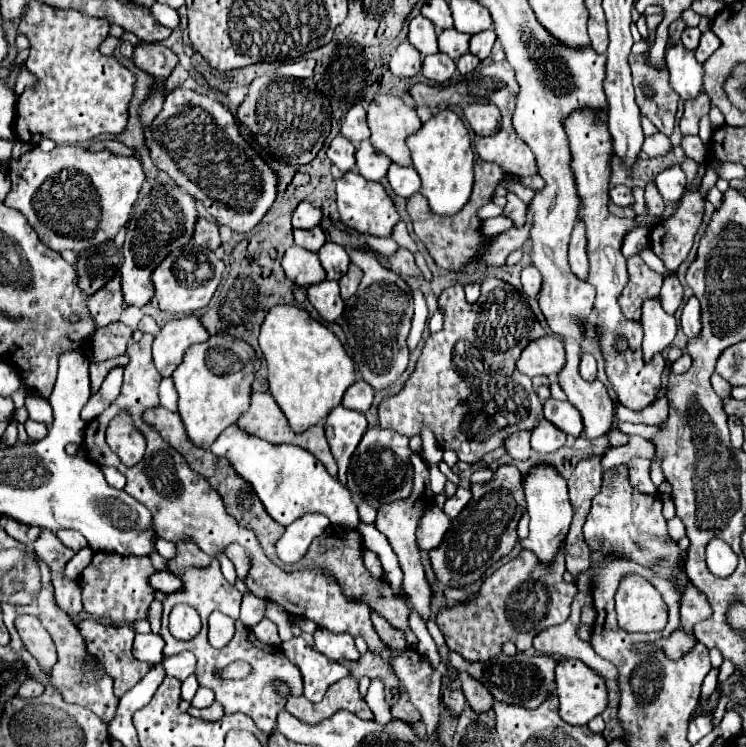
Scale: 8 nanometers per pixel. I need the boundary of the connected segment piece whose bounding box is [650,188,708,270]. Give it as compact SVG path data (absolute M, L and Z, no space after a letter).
M700 188L698 192L692 192L688 196L682 198L678 210L674 212L674 216L670 216L668 220L662 220L660 224L656 224L650 230L650 246L654 250L654 254L658 258L664 260L666 268L676 270L688 256L692 244L694 244L694 236L702 224L702 216L704 216L704 204L706 204L706 196L708 196L708 188Z

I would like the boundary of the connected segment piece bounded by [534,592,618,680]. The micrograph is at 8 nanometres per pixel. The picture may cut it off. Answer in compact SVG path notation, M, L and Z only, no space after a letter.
M578 592L576 602L572 604L570 618L560 624L546 628L534 638L534 650L548 654L548 656L560 656L560 658L578 658L592 670L596 670L606 680L618 680L618 670L612 662L600 658L592 646L578 636L580 626L580 610L582 606L592 604L592 592Z

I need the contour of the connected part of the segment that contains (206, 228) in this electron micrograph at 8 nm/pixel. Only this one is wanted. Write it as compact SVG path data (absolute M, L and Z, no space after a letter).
M204 218L198 220L196 224L196 232L194 232L194 244L196 246L204 246L208 250L216 250L220 246L220 232L216 224L208 224Z

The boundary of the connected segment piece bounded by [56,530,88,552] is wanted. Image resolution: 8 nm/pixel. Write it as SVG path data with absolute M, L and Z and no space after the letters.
M58 530L56 536L58 536L64 544L68 544L68 548L76 548L76 552L82 550L82 548L88 544L86 538L80 536L78 530Z

